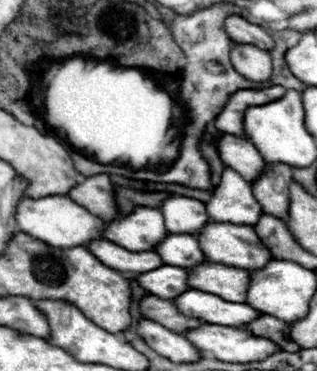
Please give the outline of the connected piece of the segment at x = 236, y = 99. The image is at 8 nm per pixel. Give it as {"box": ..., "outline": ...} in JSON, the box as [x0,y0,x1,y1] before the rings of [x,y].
{"box":[216,85,286,137],"outline":[[[274,85],[274,87],[268,87],[268,89],[258,89],[258,91],[252,91],[252,89],[236,91],[228,99],[222,113],[218,115],[216,127],[224,133],[246,137],[246,133],[244,133],[244,113],[246,113],[246,109],[254,107],[254,105],[272,103],[272,99],[280,99],[280,95],[284,95],[284,91],[286,89],[280,87],[280,85]]]}

